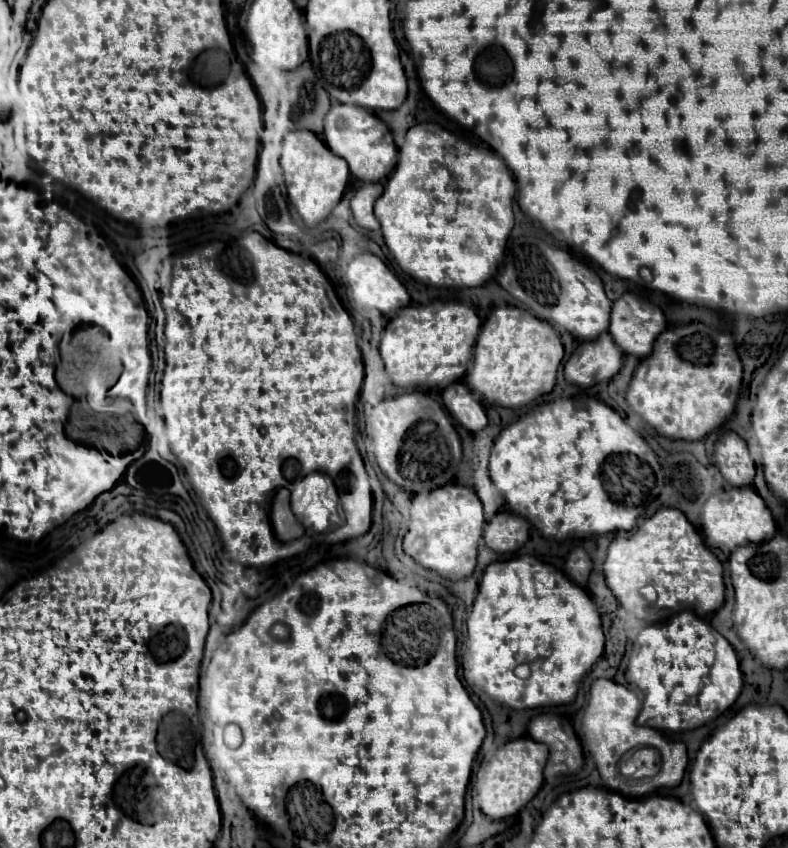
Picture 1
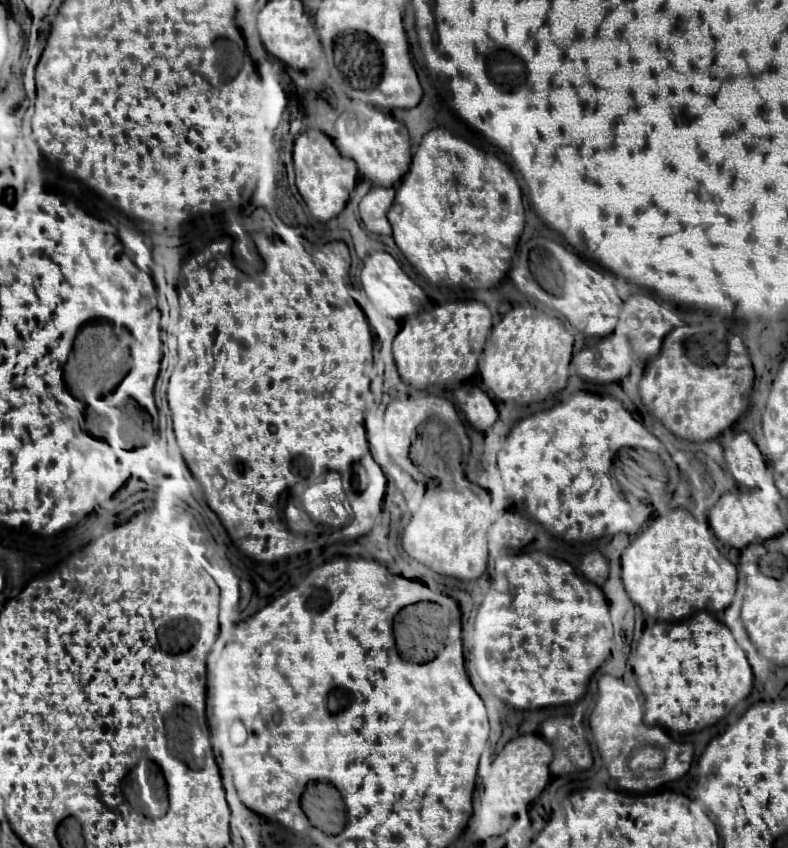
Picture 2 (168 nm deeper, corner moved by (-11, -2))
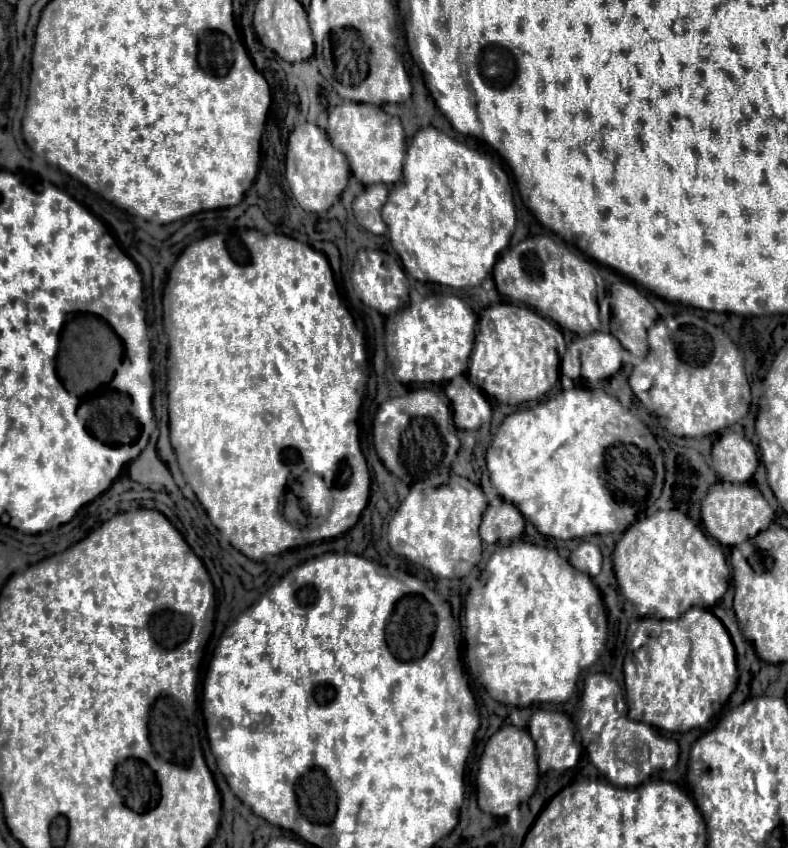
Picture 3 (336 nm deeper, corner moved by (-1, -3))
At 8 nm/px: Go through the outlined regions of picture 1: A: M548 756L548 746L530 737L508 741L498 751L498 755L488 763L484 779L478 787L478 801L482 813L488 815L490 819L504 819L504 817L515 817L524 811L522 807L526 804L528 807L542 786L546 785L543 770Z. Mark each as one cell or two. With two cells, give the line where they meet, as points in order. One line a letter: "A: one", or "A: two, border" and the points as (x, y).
A: one

